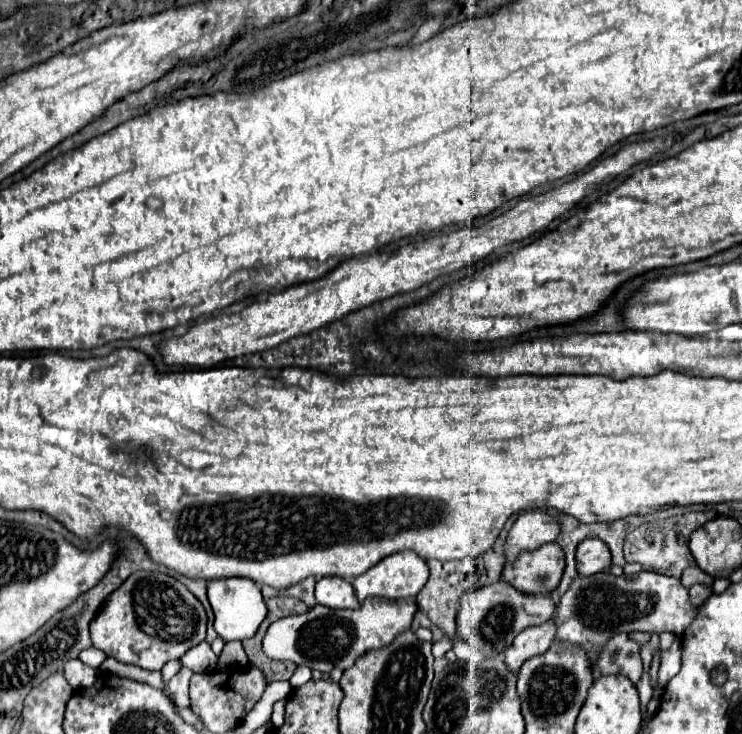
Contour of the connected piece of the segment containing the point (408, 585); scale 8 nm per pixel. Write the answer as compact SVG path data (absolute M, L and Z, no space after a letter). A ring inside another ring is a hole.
M396 552L386 558L382 558L378 564L374 564L370 570L366 570L362 576L354 580L354 592L358 600L366 600L368 596L380 596L380 598L410 598L416 596L428 580L428 564L424 558L416 556L414 552Z

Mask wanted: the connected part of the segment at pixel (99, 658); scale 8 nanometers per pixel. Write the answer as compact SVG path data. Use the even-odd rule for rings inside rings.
M88 648L88 650L84 650L78 658L80 658L80 662L84 662L86 666L100 668L102 662L106 660L106 654L104 654L102 650L98 650L98 648Z

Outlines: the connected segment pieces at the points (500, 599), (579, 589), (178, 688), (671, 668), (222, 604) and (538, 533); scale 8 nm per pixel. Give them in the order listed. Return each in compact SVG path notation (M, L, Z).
M498 580L496 584L484 586L474 592L466 592L460 600L458 610L458 636L464 638L470 646L482 650L486 658L490 658L494 652L504 652L516 634L520 634L524 628L538 626L546 620L552 620L554 616L554 600L550 594L524 594L518 592L514 586L510 586L504 580Z
M646 570L636 576L612 576L608 572L602 572L594 576L580 576L572 582L558 604L556 626L560 640L584 646L588 658L594 660L606 640L610 640L618 632L682 634L684 628L688 628L688 624L692 624L692 620L696 618L696 612L698 608L692 606L688 590L674 576Z
M180 666L180 670L178 670L178 674L168 682L168 688L170 688L170 692L172 692L172 696L174 696L174 702L178 704L178 706L188 706L190 704L190 698L188 698L188 684L190 684L190 678L192 678L192 670L190 668L186 668L186 666Z
M676 636L676 640L672 642L672 646L668 650L662 652L662 658L660 658L660 672L658 672L658 682L660 682L660 688L654 690L654 696L660 696L664 686L668 684L668 680L680 670L680 636Z
M220 578L208 582L208 602L214 612L214 630L218 636L228 640L246 640L252 638L266 618L266 604L260 594L260 588L248 578Z
M530 510L518 516L514 522L508 540L506 540L506 560L514 560L520 552L536 550L546 542L554 542L560 534L560 524L556 518L542 510Z

